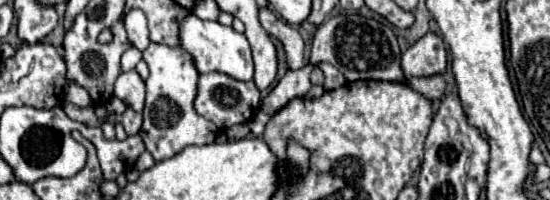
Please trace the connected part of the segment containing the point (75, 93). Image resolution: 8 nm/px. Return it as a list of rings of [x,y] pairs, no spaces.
[[[70,83],[66,89],[64,89],[64,101],[68,103],[74,103],[78,107],[92,107],[92,99],[88,95],[88,91],[84,87],[78,87],[76,83]]]

